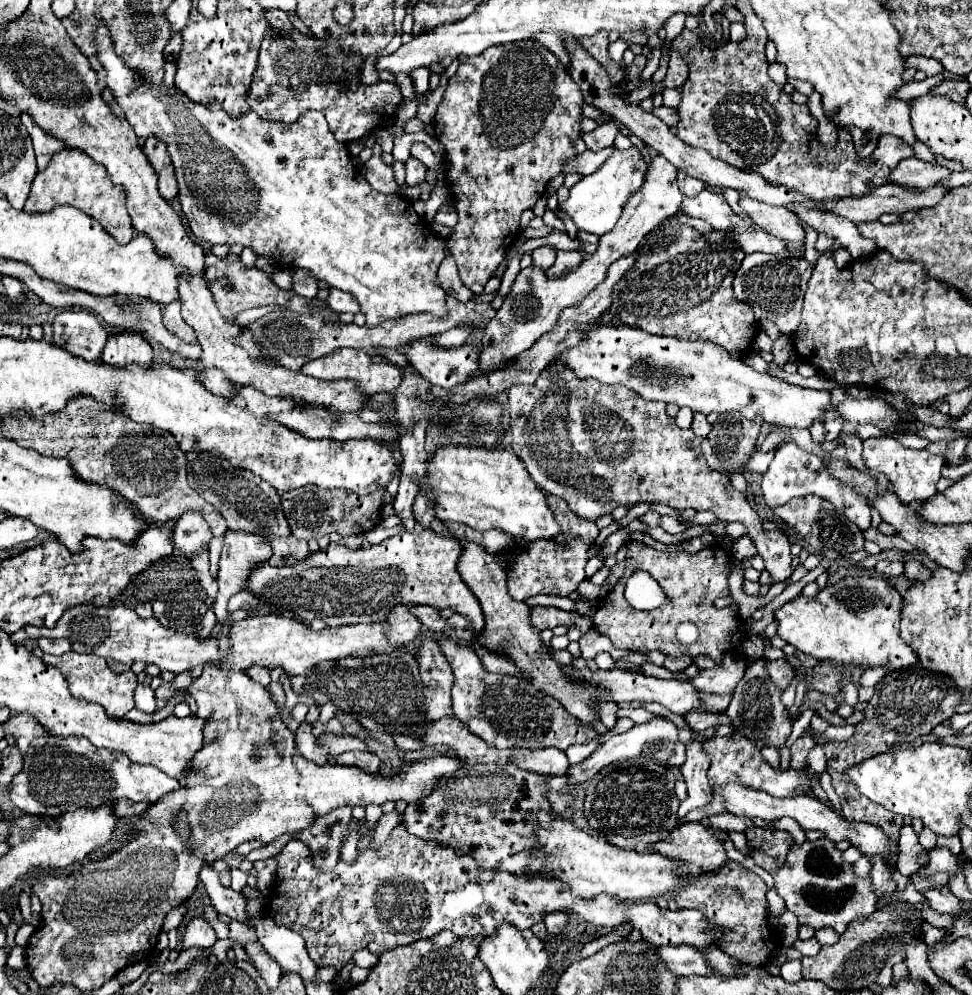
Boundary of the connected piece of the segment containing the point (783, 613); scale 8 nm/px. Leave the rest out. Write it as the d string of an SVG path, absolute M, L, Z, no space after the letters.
M846 577L836 583L840 587L824 587L816 597L796 595L780 609L774 611L774 621L778 623L778 637L786 643L794 645L800 653L812 655L814 659L832 659L838 663L854 663L854 665L888 665L890 671L904 669L916 663L916 653L904 645L900 639L900 611L902 597L894 591L888 581L872 579L872 577Z

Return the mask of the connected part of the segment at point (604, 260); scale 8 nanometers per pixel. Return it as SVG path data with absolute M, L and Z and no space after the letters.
M654 157L652 165L646 173L644 185L624 205L624 211L622 211L616 227L598 239L596 253L590 259L584 259L576 271L564 275L566 279L546 279L544 271L536 269L536 267L522 269L518 273L516 281L512 283L510 293L504 299L502 307L496 311L496 317L486 325L486 329L482 333L480 369L494 371L496 367L514 359L522 351L530 349L544 333L554 329L554 325L560 319L560 313L566 307L580 303L598 283L604 281L608 267L616 259L634 253L646 233L650 233L662 219L678 213L682 193L676 185L676 173L678 173L678 169L672 163L668 163L664 157Z

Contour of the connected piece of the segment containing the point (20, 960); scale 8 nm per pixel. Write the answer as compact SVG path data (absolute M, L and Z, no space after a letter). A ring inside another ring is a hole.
M16 947L10 955L8 955L8 961L6 965L10 969L20 969L20 967L26 967L26 959L24 959L24 947Z

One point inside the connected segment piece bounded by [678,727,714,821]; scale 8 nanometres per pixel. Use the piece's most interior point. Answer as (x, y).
(694, 769)

